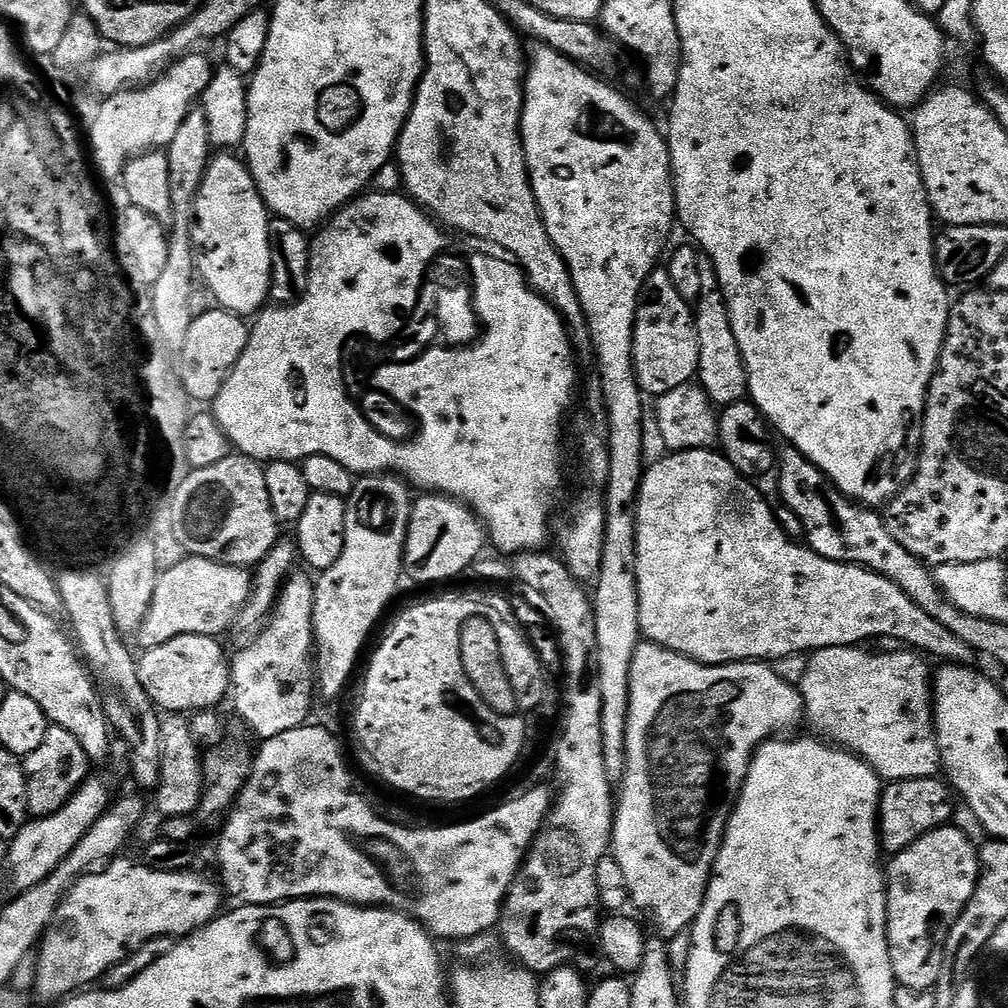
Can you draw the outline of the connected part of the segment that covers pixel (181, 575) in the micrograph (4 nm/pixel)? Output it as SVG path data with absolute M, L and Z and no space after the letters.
M188 556L177 562L173 568L159 573L152 605L144 623L138 629L141 649L162 646L170 638L186 634L219 637L220 632L235 625L244 603L252 593L253 573L247 568L233 564L219 564L217 560L207 560Z

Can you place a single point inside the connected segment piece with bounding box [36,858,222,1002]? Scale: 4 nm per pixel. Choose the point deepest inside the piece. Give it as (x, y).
(106, 916)

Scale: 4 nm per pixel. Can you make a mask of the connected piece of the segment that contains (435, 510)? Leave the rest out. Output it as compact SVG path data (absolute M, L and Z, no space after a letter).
M443 494L417 495L404 543L404 572L420 584L452 580L473 567L484 552L484 544L486 548L486 529L467 504Z

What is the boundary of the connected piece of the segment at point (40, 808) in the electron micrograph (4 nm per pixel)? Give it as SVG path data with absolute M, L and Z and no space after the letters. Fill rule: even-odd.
M55 726L49 727L46 738L42 738L42 746L23 757L23 762L28 783L28 810L36 818L62 810L90 775L90 761L86 750L82 750L82 742L78 742L70 730Z

